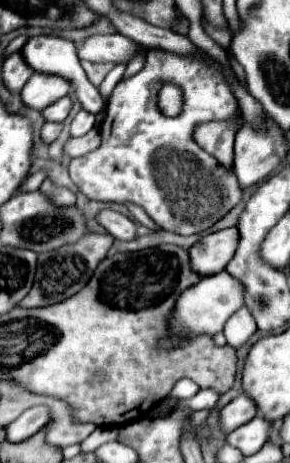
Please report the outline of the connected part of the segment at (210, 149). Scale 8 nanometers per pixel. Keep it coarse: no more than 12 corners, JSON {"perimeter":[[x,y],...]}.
{"perimeter":[[241,109],[225,121],[201,123],[193,131],[199,147],[225,169],[233,167],[233,143]]}

